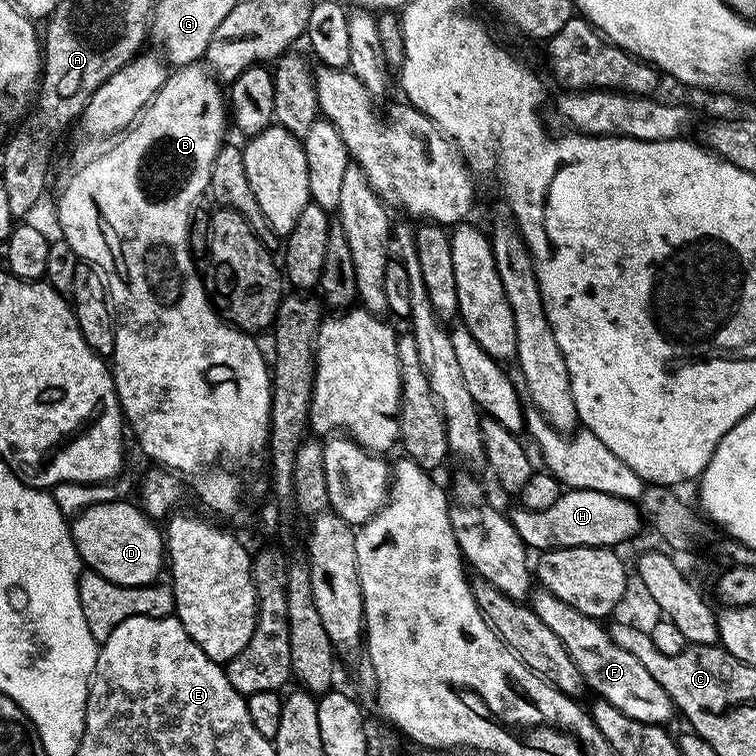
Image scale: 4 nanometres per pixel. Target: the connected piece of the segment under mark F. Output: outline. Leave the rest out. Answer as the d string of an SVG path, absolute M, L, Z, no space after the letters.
M543 590L533 591L530 607L534 614L538 614L538 618L542 618L542 622L546 622L546 626L550 626L550 630L554 630L554 634L558 634L570 658L574 658L585 685L591 691L593 688L599 699L609 700L614 707L622 710L622 714L626 714L626 718L661 726L669 723L667 720L674 716L670 694L666 694L666 690L654 682L650 670L646 670L646 666L642 666L642 662L638 662L630 650L622 650L622 646L612 640L611 631L607 627L603 628L599 619L574 610L574 606L566 606L566 602Z

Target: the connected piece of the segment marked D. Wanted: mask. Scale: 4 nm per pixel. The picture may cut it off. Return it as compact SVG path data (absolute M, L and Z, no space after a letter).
M121 498L102 502L98 506L90 506L82 510L71 521L72 541L78 550L80 559L85 569L102 574L115 584L122 586L146 586L147 584L157 583L161 579L160 571L166 568L166 540L156 529L157 521L144 511L143 507L135 503L127 504L127 499Z

